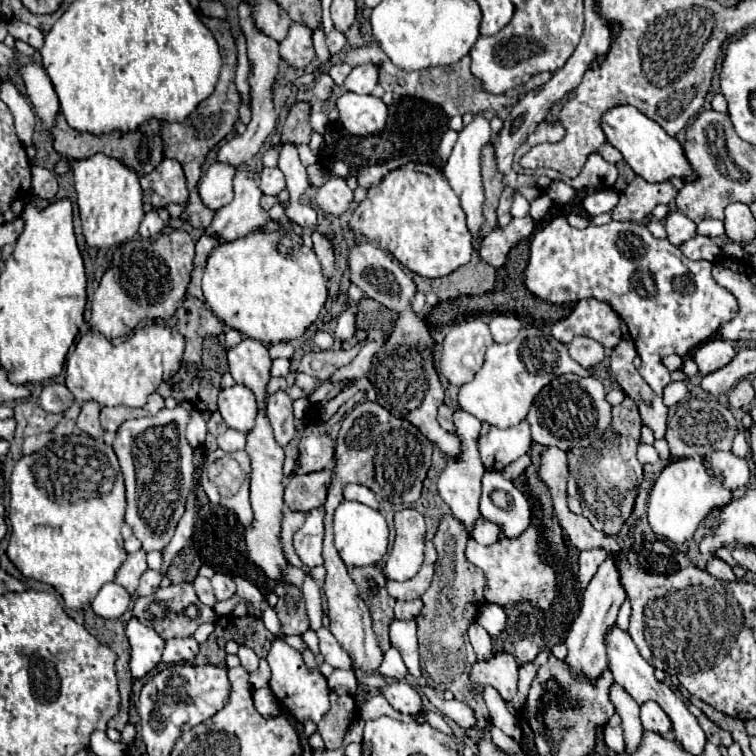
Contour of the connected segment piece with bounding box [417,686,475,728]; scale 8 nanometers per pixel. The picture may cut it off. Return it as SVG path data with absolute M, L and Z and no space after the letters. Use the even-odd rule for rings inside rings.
M419 686L417 688L421 692L421 696L425 696L427 700L431 700L431 704L449 720L457 722L461 728L471 728L475 724L475 714L471 708L467 708L463 702L459 700L445 700L441 698L433 688L429 686Z

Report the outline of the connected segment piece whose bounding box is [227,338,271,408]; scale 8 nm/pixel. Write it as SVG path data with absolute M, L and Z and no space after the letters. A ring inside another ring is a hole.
M243 338L237 346L233 346L227 352L227 356L229 356L231 376L235 378L237 384L243 384L255 392L261 408L271 368L271 358L267 348L259 340Z

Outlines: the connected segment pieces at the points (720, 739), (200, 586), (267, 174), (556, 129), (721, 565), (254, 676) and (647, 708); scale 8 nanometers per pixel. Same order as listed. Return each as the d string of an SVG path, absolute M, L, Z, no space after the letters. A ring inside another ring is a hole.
M701 714L699 718L699 726L703 728L703 732L707 734L707 740L709 742L713 742L713 744L717 744L717 746L731 746L733 744L733 738L731 738L731 734L729 732L725 732L725 730L721 730L717 724L713 724L705 714Z
M197 576L197 578L195 578L195 582L193 582L193 588L195 588L195 592L197 592L199 600L201 600L205 606L213 608L213 606L217 604L217 600L215 600L215 594L213 594L213 588L211 588L211 582L209 582L207 578L203 578L203 576Z
M263 168L261 170L261 184L259 184L263 194L277 196L285 188L285 176L279 168Z
M559 120L553 122L541 122L531 134L529 138L523 142L523 146L535 146L539 142L559 142L565 136L565 128Z
M711 556L709 562L707 562L707 572L709 572L711 576L719 578L719 580L725 580L725 582L733 582L733 580L735 580L735 574L733 574L731 566L727 566L723 560L713 558L713 556Z
M265 660L259 662L259 668L255 672L249 674L249 688L251 690L259 690L259 688L265 688L271 680L271 668Z
M645 702L641 706L641 724L645 730L649 732L657 732L657 734L667 734L671 730L671 720L669 716L661 710L661 706L657 702Z

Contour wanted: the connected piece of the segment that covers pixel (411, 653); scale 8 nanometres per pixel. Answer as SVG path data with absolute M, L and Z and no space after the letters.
M393 620L389 624L389 640L391 646L399 650L403 662L411 676L421 678L419 654L417 654L417 622L413 620Z

